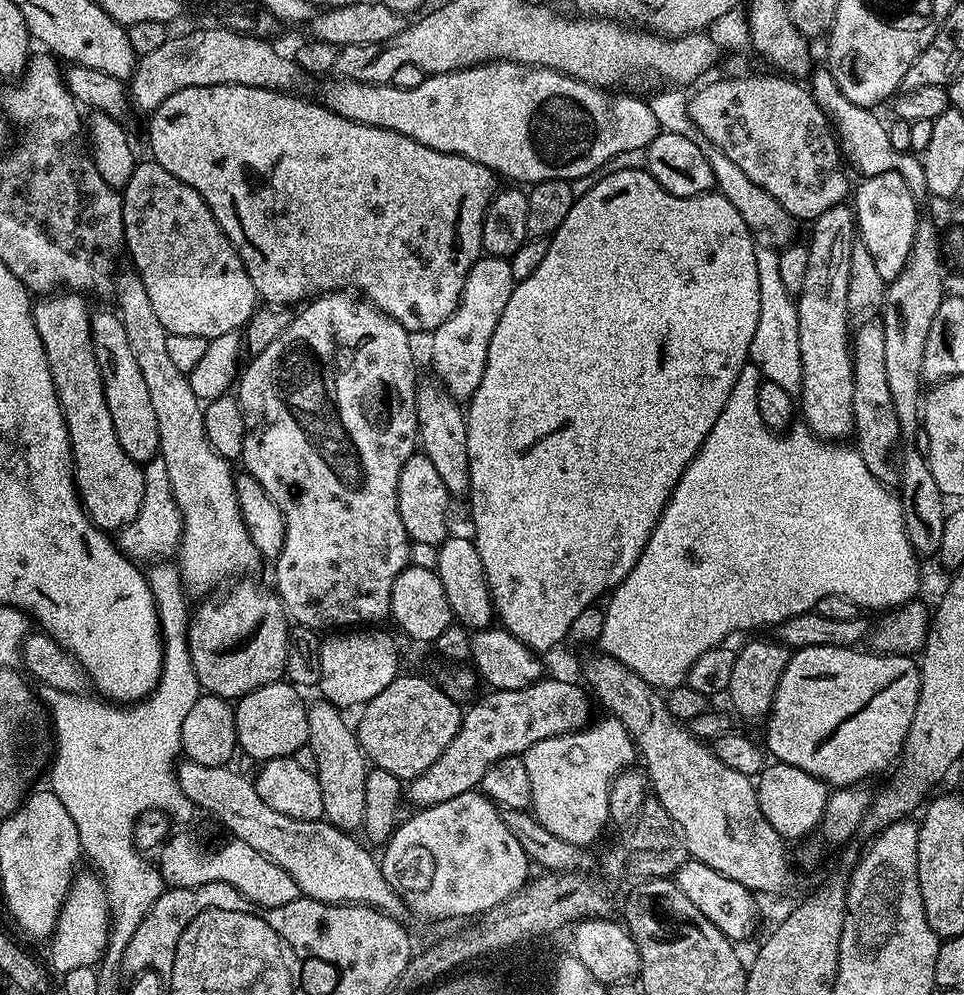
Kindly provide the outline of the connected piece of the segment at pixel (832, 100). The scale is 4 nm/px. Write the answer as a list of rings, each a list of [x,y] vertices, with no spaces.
[[[817,65],[808,78],[808,89],[818,106],[829,117],[833,131],[837,135],[837,144],[840,147],[844,162],[859,173],[862,178],[873,177],[877,174],[898,172],[902,174],[911,186],[913,196],[920,198],[928,192],[926,176],[922,164],[915,153],[901,153],[894,150],[890,143],[888,127],[881,121],[873,109],[858,106],[850,102],[837,86],[834,76],[830,74],[827,65]]]

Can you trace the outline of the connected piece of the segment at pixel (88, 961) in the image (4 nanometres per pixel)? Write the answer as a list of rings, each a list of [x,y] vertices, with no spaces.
[[[81,871],[72,881],[72,889],[60,908],[60,917],[56,929],[50,937],[52,944],[53,973],[63,974],[75,970],[77,966],[96,966],[101,963],[108,945],[108,895],[104,889],[104,881],[91,871]]]

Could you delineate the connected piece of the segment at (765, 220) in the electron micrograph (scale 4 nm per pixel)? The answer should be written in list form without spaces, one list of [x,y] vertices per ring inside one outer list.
[[[664,86],[661,89],[661,92],[650,96],[654,118],[658,118],[661,129],[670,134],[682,134],[682,138],[690,138],[690,142],[694,142],[694,146],[698,146],[698,150],[702,150],[706,162],[710,162],[710,166],[714,170],[715,187],[734,205],[734,210],[738,210],[738,214],[742,214],[746,226],[751,228],[753,233],[764,232],[765,238],[768,239],[765,241],[772,246],[787,246],[793,243],[797,239],[797,221],[773,196],[766,194],[766,190],[762,190],[762,186],[750,182],[750,178],[746,178],[746,174],[742,174],[742,170],[738,170],[738,166],[734,166],[734,162],[730,162],[730,158],[726,158],[726,154],[722,154],[722,150],[718,150],[718,146],[714,146],[714,142],[710,142],[710,138],[706,138],[706,134],[702,134],[702,130],[698,130],[694,126],[688,109],[689,93],[680,86]]]

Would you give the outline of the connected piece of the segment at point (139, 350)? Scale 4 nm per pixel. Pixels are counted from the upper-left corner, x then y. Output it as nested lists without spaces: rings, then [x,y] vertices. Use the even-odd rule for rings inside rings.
[[[135,268],[117,271],[114,281],[115,307],[126,326],[130,351],[138,358],[138,367],[150,393],[154,414],[158,417],[160,431],[159,459],[166,462],[170,474],[170,486],[178,502],[178,510],[184,519],[184,533],[178,549],[178,567],[189,593],[203,597],[219,589],[223,580],[252,574],[262,557],[250,542],[246,522],[238,506],[236,476],[233,465],[216,453],[206,438],[202,402],[190,390],[188,373],[178,370],[170,358],[166,338],[170,335],[158,322],[158,314],[142,286],[142,278]],[[217,587],[217,588],[216,588]],[[212,588],[212,589],[211,589]],[[204,592],[204,593],[203,593]]]

